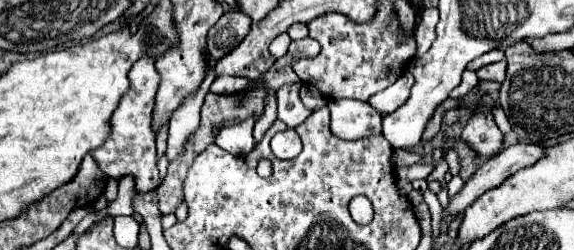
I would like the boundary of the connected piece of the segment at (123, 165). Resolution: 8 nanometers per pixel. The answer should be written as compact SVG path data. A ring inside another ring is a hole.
M150 57L138 59L138 63L134 63L134 67L130 69L130 91L124 95L122 103L118 105L118 111L114 111L112 133L102 147L92 151L100 169L108 177L120 179L122 175L132 175L134 183L136 183L136 191L140 191L140 193L154 191L162 183L162 179L158 175L158 167L156 167L154 133L150 127L150 115L152 115L152 107L154 107L156 87L158 87L158 73L154 69L154 59L150 59Z

